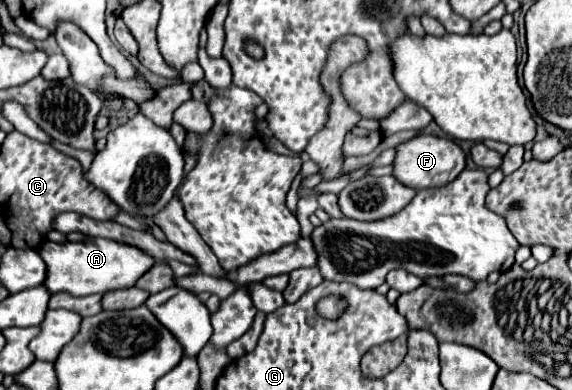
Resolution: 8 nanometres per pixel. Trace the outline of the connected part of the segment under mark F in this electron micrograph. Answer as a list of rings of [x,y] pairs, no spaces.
[[[419,133],[413,139],[399,143],[395,147],[395,159],[393,159],[393,175],[407,187],[413,189],[427,189],[427,187],[441,187],[451,183],[463,169],[465,169],[465,153],[463,149],[445,137],[425,135]]]

